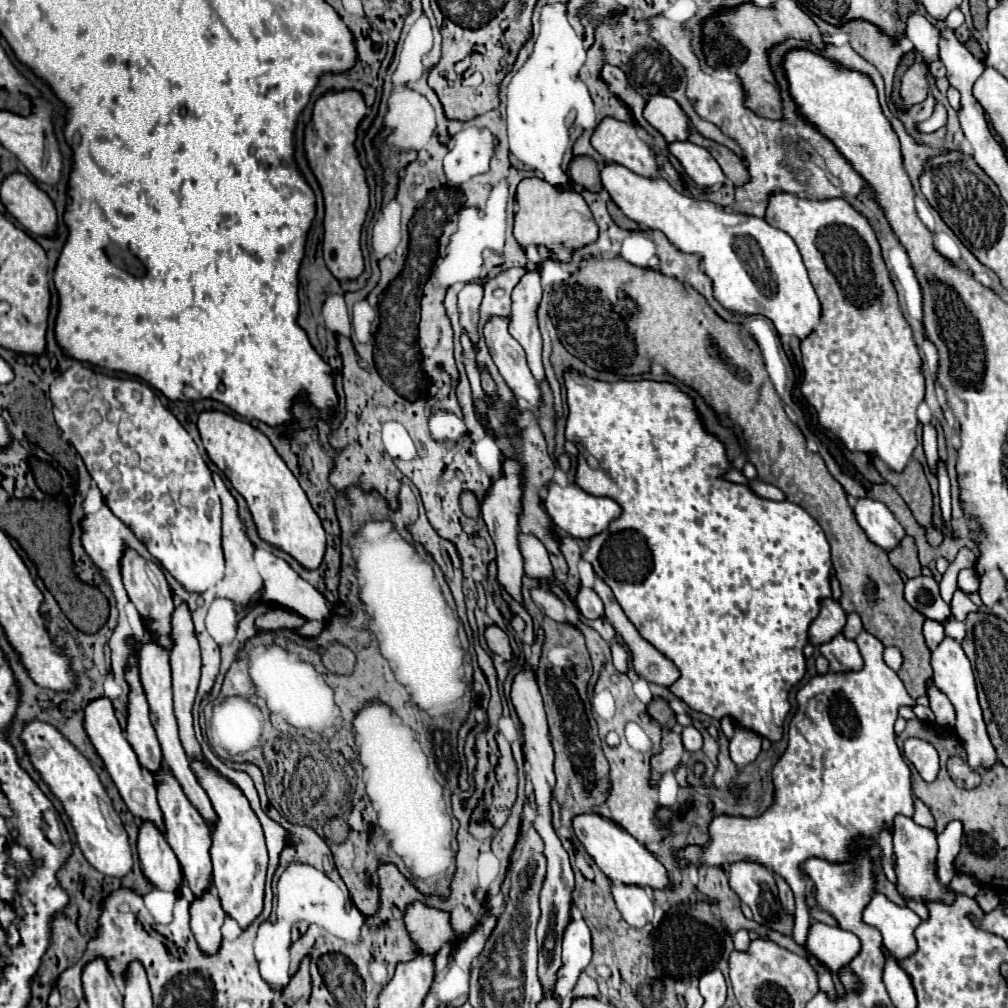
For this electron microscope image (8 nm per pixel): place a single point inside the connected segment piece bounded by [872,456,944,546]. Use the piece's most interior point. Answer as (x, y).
(911, 484)

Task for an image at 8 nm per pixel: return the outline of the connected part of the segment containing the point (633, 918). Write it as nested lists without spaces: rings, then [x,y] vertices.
[[[612,884],[614,902],[632,928],[644,928],[654,918],[654,902],[646,888]]]

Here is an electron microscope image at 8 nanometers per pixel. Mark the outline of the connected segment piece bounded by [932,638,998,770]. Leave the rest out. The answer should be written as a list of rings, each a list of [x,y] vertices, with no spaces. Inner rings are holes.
[[[944,638],[938,648],[932,650],[932,668],[934,668],[934,684],[948,696],[952,706],[956,708],[956,732],[960,736],[960,742],[968,754],[968,764],[972,768],[994,768],[998,758],[994,752],[994,746],[986,734],[986,724],[982,718],[982,708],[978,704],[978,692],[976,692],[976,680],[970,666],[970,660],[966,658],[962,646],[952,640]]]

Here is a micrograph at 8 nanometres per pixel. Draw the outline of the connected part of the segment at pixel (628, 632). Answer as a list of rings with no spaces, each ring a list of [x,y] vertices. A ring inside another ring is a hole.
[[[598,576],[594,580],[594,590],[604,602],[606,620],[612,622],[618,636],[628,644],[628,650],[632,654],[632,666],[638,672],[638,676],[642,676],[654,684],[660,684],[660,686],[672,686],[680,678],[680,672],[672,664],[672,660],[668,660],[662,652],[658,652],[652,644],[648,644],[638,634],[638,630],[632,626],[632,622],[626,618],[624,610],[616,602],[608,584],[604,584]]]

